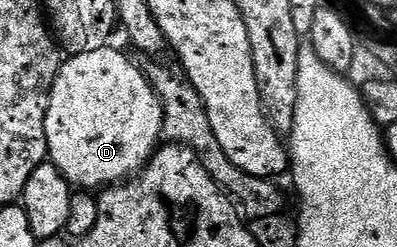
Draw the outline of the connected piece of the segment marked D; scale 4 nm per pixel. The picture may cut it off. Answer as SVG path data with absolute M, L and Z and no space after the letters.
M112 47L101 50L89 51L87 54L77 54L68 56L59 66L59 74L53 83L53 91L49 99L49 107L45 115L45 135L47 136L47 151L50 164L56 165L66 181L71 182L72 186L78 187L83 191L95 191L100 187L122 183L132 175L138 174L139 170L151 160L157 146L160 144L163 136L164 115L162 103L154 91L154 88L147 81L146 75L139 69L134 60L130 61L126 57L123 49L114 49Z

